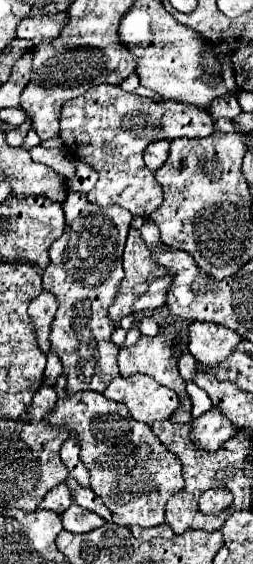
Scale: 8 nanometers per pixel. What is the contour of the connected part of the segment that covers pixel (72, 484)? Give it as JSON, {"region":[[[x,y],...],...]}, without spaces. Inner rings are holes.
{"region":[[[68,477],[66,483],[68,483],[68,487],[70,487],[70,491],[72,491],[72,495],[80,507],[86,507],[86,509],[102,515],[102,519],[110,519],[108,507],[102,503],[102,499],[98,499],[98,495],[94,495],[94,491],[80,487],[72,477]]]}

